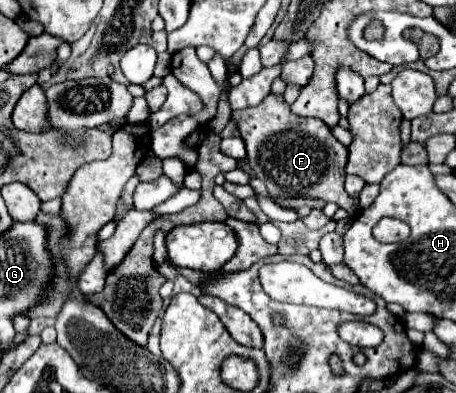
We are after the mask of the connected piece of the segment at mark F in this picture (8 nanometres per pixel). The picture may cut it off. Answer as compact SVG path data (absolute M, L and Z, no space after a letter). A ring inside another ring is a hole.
M269 94L259 106L233 110L231 120L237 124L245 140L247 160L251 162L255 176L265 182L271 196L311 196L323 202L335 202L351 216L359 212L357 200L349 198L343 188L347 148L333 138L327 124L319 118L295 116L281 94Z

